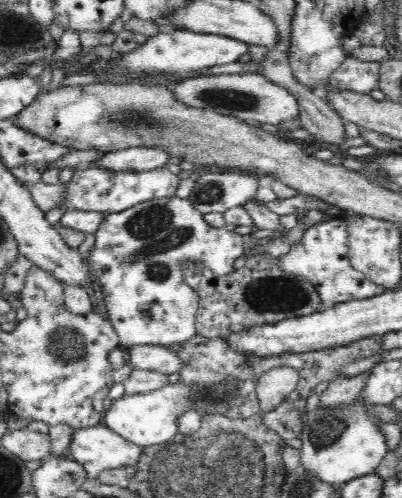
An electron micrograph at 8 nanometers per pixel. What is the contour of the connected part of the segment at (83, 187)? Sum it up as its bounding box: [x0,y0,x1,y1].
[58,166,179,212]

